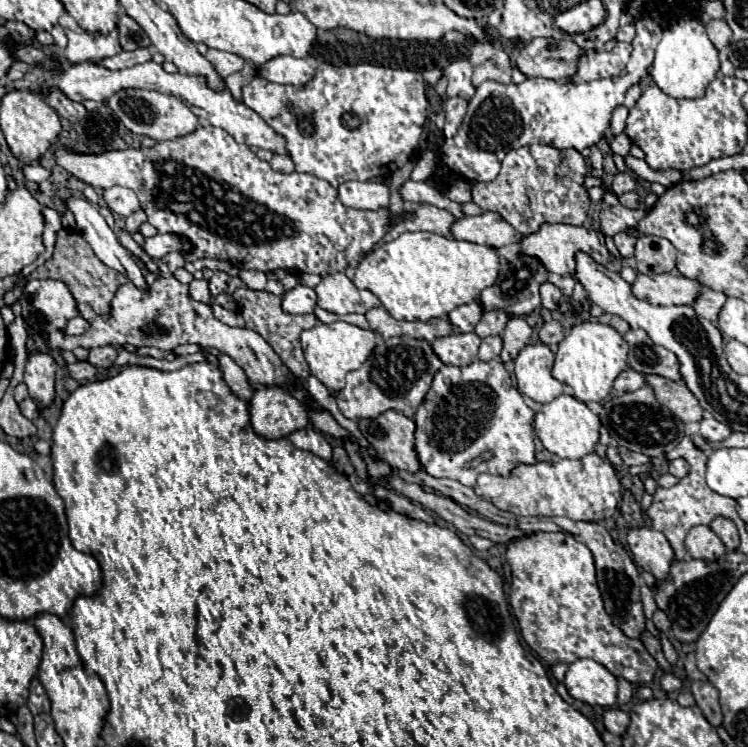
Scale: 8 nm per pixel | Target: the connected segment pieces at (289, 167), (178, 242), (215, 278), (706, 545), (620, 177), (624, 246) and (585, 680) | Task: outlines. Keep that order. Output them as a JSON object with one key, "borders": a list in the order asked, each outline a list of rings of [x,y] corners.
{"borders":[[[[275,154],[275,156],[273,156],[273,160],[271,160],[269,164],[271,164],[271,168],[273,168],[273,170],[283,172],[283,174],[291,174],[291,172],[295,170],[295,164],[291,162],[291,158],[289,158],[289,156],[279,156],[279,154]]],[[[157,234],[153,238],[145,238],[143,250],[151,258],[163,258],[169,252],[187,252],[191,250],[191,244],[185,238],[179,238],[175,234]]],[[[215,272],[209,280],[209,290],[211,290],[211,296],[215,298],[217,294],[225,292],[227,290],[227,284],[229,284],[230,276],[227,276],[225,272]]],[[[695,526],[685,538],[685,548],[693,558],[705,562],[713,562],[715,558],[721,558],[727,552],[725,544],[709,526]]],[[[615,174],[615,178],[613,178],[613,182],[611,182],[611,190],[617,194],[617,196],[621,196],[621,194],[625,194],[625,192],[633,192],[633,190],[637,190],[637,178],[633,176],[633,174]]],[[[619,232],[619,234],[615,234],[615,236],[613,236],[613,240],[615,240],[615,246],[619,248],[621,256],[625,256],[625,258],[633,256],[633,248],[635,248],[635,238],[631,238],[631,236],[627,234],[627,232]]],[[[575,660],[563,682],[575,700],[591,706],[613,706],[617,702],[615,676],[595,660]]]]}

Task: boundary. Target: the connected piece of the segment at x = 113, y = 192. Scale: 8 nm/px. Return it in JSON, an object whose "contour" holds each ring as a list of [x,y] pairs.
{"contour":[[[123,186],[107,188],[103,198],[105,198],[107,206],[111,208],[111,212],[115,212],[119,216],[125,216],[125,218],[141,208],[137,194],[133,190],[129,190],[129,188],[123,188]]]}

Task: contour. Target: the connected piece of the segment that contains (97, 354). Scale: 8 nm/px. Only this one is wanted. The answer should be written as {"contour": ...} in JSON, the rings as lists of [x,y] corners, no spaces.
{"contour":[[[101,346],[101,348],[89,350],[89,358],[87,360],[97,368],[111,368],[115,358],[117,358],[117,350],[113,346]]]}

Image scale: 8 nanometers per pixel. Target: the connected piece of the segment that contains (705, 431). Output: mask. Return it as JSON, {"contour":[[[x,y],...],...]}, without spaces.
{"contour":[[[703,418],[701,420],[701,436],[709,442],[723,442],[725,438],[729,438],[731,428],[715,418]]]}

